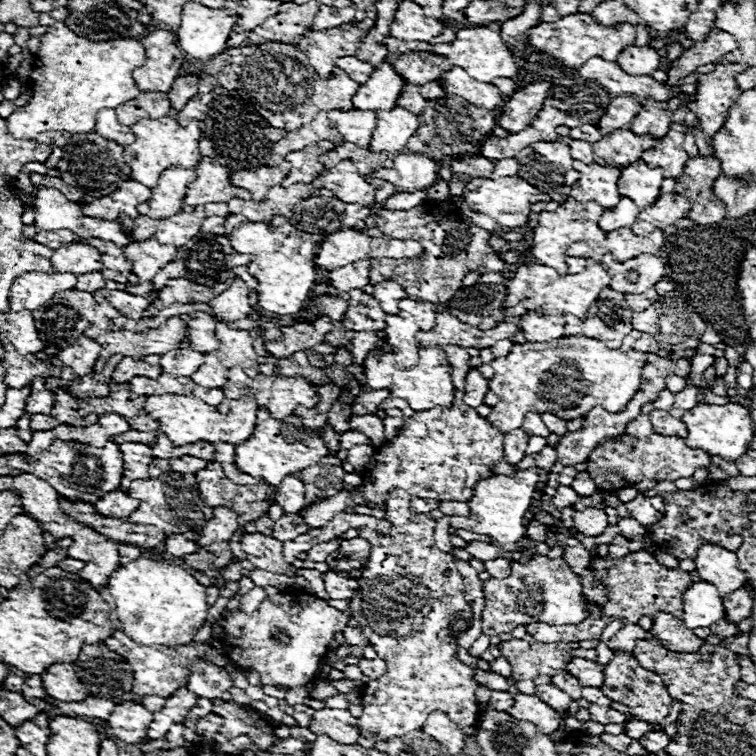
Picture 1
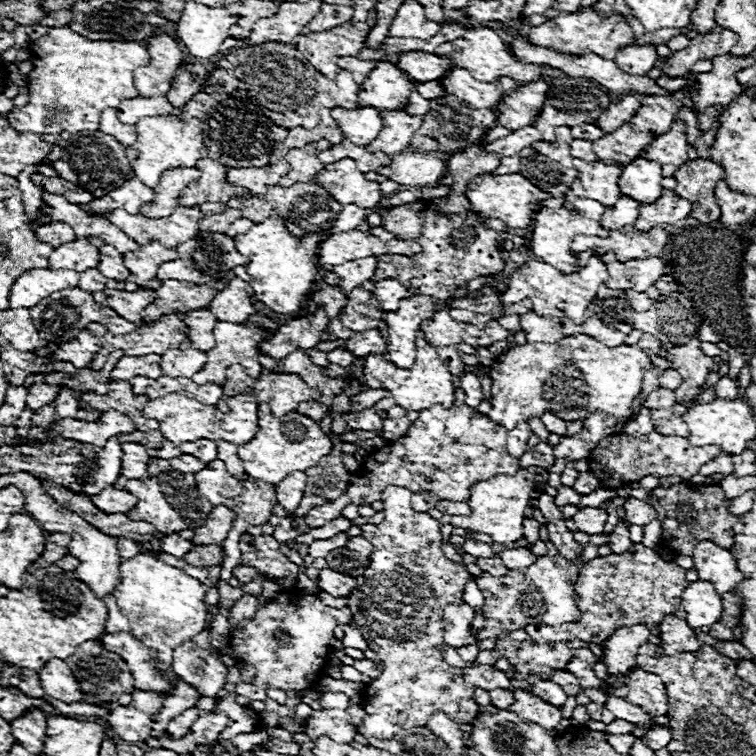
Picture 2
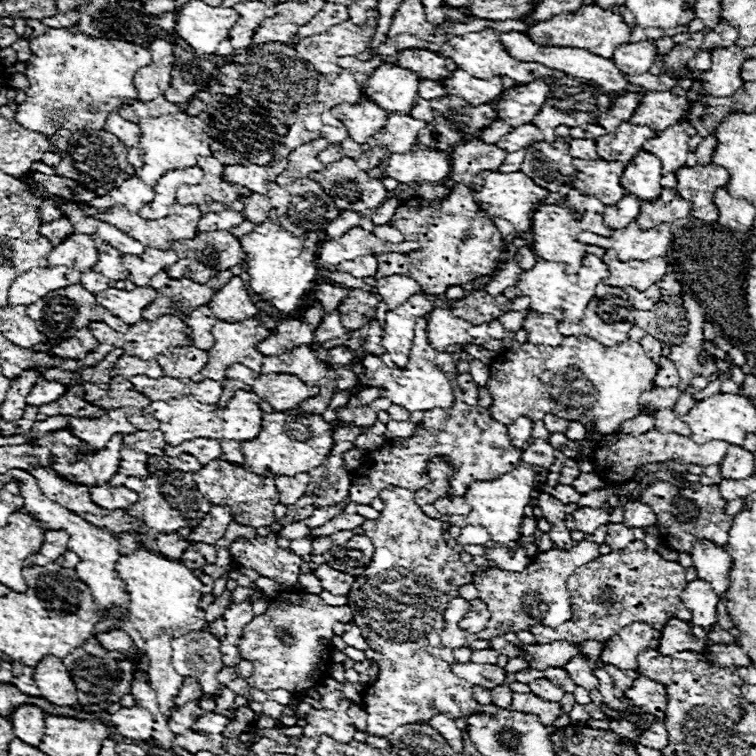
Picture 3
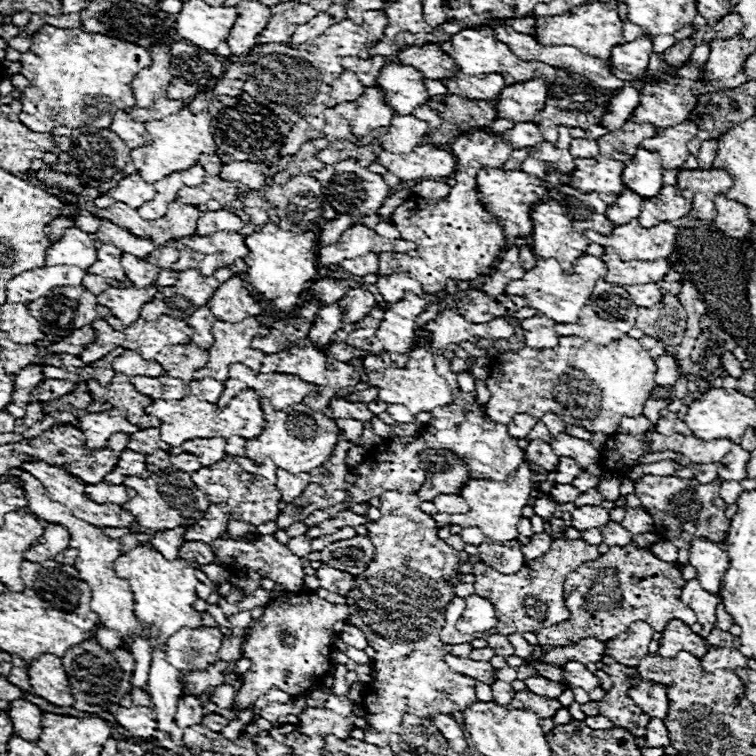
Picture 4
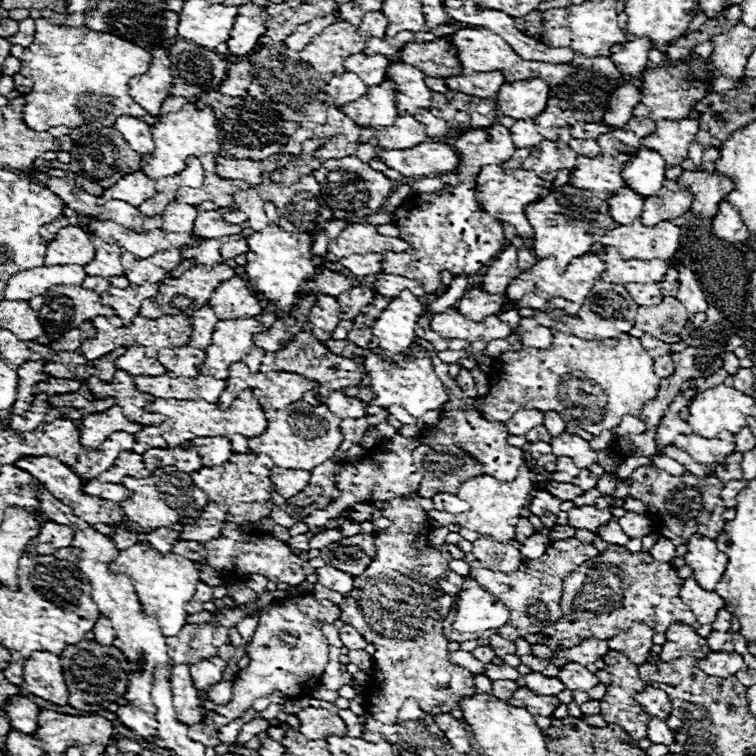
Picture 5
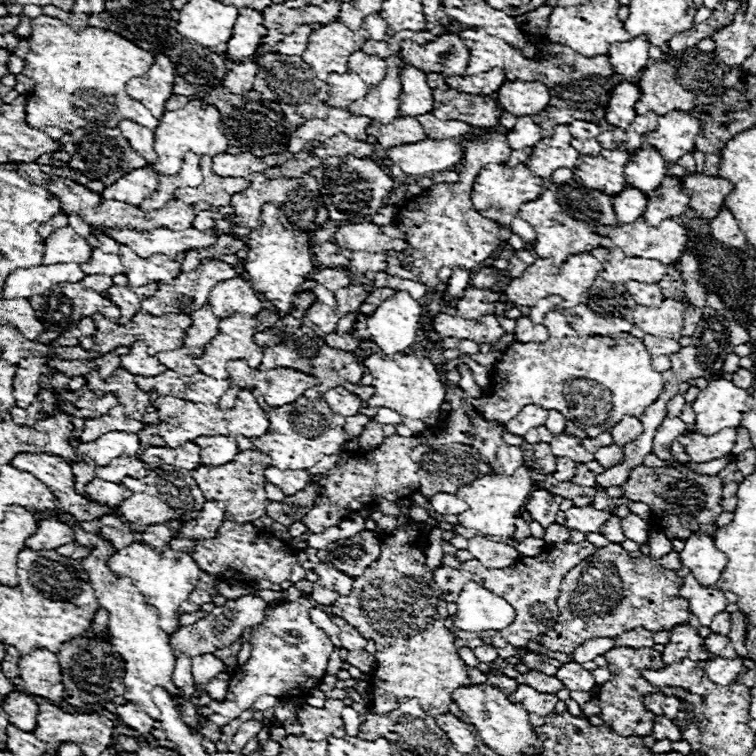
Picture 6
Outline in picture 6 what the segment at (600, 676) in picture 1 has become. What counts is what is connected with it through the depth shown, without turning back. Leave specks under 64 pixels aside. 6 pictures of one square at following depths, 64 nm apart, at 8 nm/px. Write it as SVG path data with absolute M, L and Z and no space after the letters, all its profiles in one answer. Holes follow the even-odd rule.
M578 662L562 664L562 668L558 668L556 676L558 676L558 680L562 680L562 684L564 684L568 690L590 692L590 690L596 686L596 680L594 680L592 672L584 670Z

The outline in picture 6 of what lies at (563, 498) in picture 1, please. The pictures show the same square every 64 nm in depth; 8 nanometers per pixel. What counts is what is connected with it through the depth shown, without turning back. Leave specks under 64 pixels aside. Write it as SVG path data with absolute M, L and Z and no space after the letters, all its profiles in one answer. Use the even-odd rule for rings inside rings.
M550 474L546 476L546 480L540 482L540 486L542 486L544 490L548 490L550 494L560 496L560 498L564 498L564 500L572 500L572 498L576 498L576 496L584 496L593 502L594 496L596 496L598 491L596 487L578 487L576 484L572 484L572 482L558 482L558 480L554 480Z

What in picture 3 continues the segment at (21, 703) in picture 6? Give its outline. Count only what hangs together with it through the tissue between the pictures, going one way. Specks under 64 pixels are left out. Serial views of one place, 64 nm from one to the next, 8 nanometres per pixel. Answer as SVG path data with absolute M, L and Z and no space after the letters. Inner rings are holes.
M18 706L10 716L14 724L14 736L22 742L38 748L44 736L44 712L38 706Z

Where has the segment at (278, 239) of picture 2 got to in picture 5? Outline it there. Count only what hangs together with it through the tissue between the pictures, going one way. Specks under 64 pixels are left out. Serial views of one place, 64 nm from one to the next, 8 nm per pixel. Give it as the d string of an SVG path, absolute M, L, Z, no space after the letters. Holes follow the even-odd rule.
M268 224L260 232L248 236L248 248L254 256L246 256L246 272L256 292L262 292L280 310L290 312L298 300L300 284L314 278L312 236L306 232L284 232L278 224Z

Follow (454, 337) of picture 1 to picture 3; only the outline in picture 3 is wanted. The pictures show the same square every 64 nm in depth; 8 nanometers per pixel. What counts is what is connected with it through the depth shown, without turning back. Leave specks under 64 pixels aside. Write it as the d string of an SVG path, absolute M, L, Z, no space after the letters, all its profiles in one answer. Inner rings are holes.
M434 308L428 314L428 340L434 350L444 350L450 344L484 344L488 340L502 340L502 338L514 338L512 332L502 328L498 320L474 326L466 320L454 318L448 308Z

